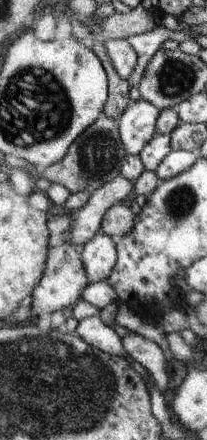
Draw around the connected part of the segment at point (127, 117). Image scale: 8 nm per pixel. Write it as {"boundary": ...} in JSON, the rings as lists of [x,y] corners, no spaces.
{"boundary":[[[151,100],[133,101],[118,120],[124,144],[130,155],[141,155],[142,151],[157,135],[157,126],[162,110]]]}

